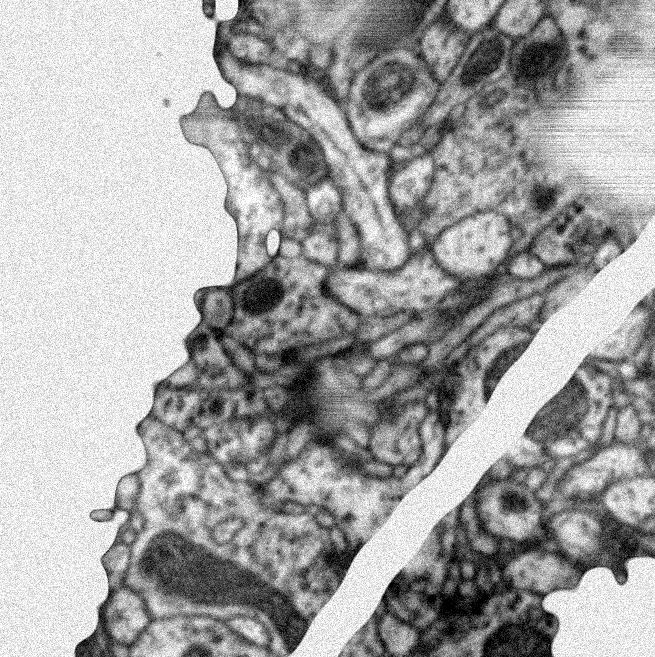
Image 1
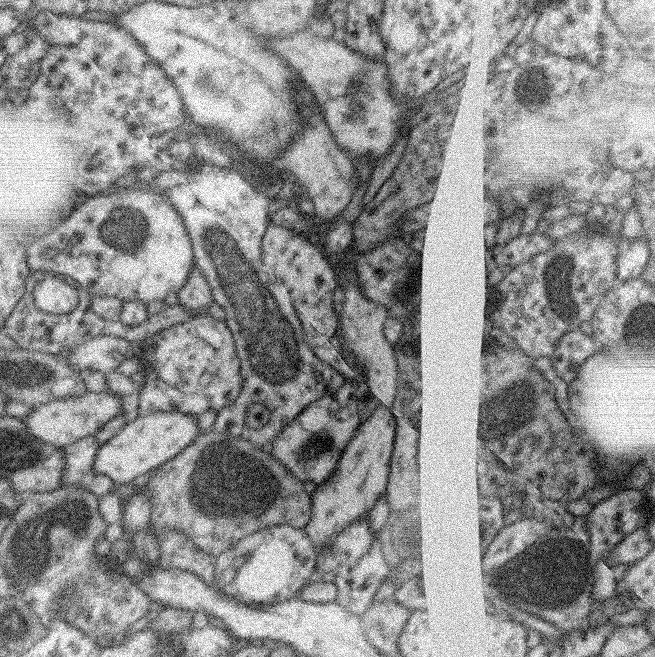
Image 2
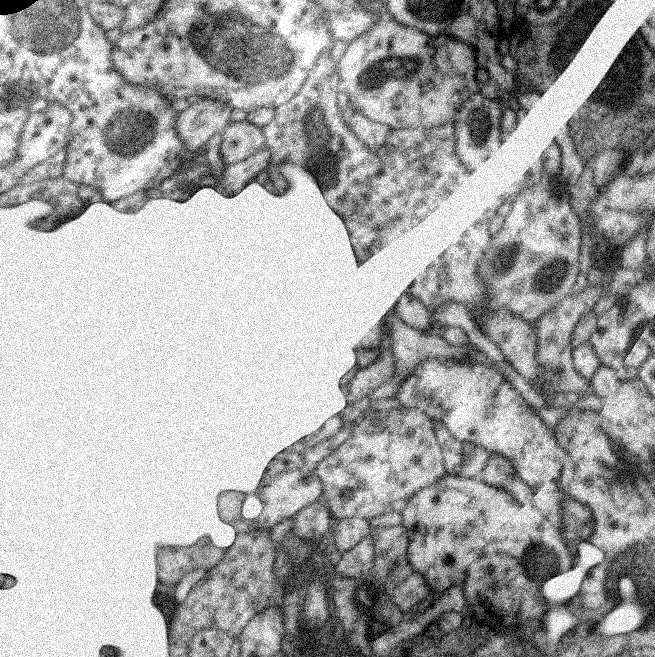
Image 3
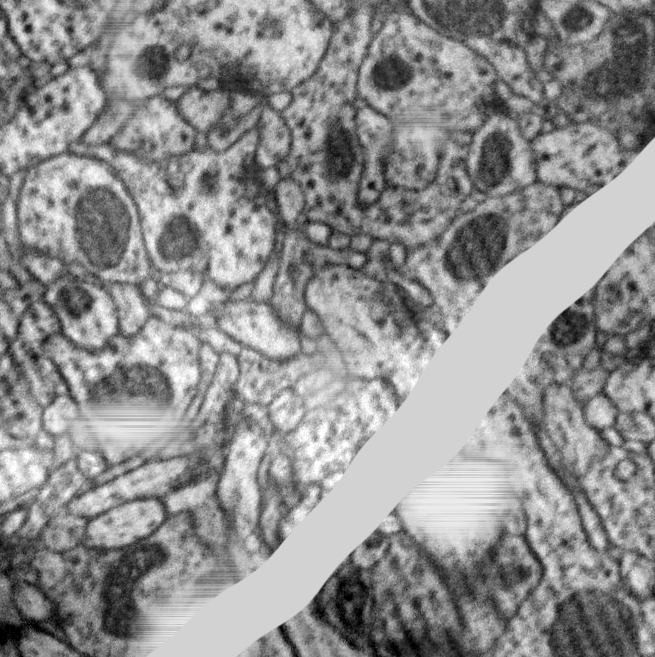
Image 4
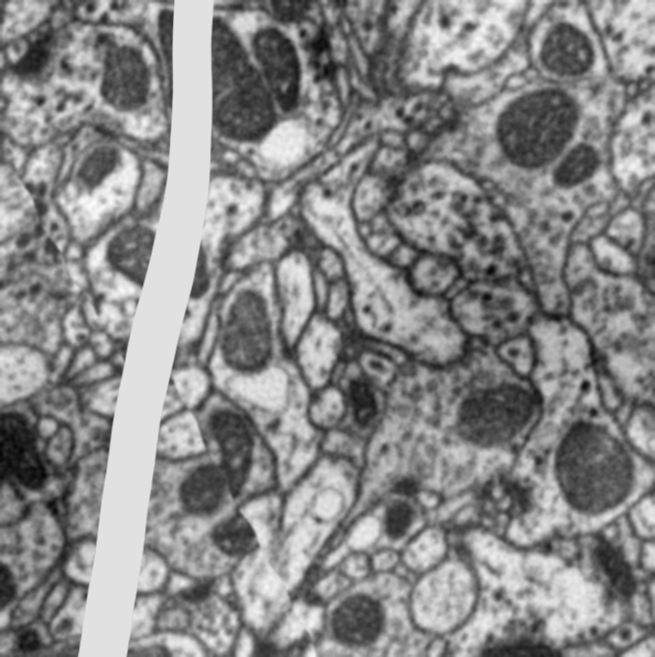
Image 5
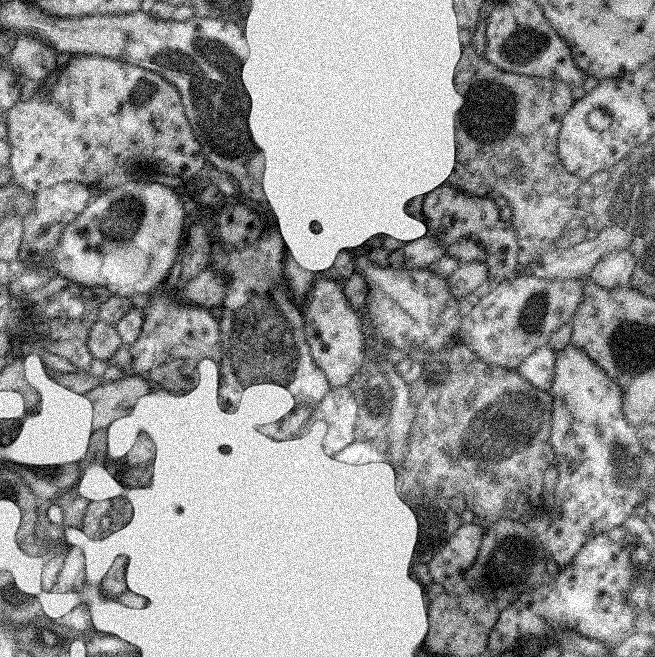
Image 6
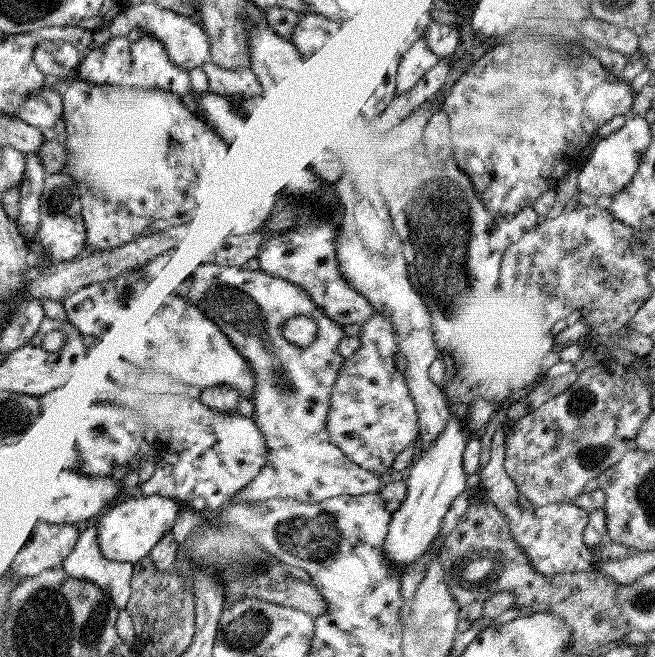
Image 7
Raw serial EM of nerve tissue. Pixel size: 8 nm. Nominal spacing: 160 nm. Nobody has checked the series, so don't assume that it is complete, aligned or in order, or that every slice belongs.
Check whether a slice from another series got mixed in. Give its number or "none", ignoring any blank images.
none

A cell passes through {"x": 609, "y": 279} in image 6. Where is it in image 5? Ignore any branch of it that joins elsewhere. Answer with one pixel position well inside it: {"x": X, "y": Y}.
{"x": 609, "y": 254}

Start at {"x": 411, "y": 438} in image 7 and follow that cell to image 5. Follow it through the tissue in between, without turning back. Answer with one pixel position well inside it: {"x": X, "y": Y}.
{"x": 321, "y": 346}

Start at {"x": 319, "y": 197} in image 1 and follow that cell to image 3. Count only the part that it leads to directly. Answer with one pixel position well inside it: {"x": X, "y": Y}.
{"x": 357, "y": 562}

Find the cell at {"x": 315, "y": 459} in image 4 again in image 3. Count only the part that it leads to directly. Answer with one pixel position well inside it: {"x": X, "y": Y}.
{"x": 388, "y": 457}

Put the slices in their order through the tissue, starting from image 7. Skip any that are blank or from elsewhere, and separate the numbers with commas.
7, 2, 6, 5, 4, 3, 1

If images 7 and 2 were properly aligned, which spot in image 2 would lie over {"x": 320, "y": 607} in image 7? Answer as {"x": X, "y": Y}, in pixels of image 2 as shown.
{"x": 316, "y": 517}

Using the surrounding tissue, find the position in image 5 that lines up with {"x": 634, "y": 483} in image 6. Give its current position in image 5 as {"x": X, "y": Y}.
{"x": 605, "y": 482}

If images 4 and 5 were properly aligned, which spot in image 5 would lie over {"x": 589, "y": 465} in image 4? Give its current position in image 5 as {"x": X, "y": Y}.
{"x": 599, "y": 302}

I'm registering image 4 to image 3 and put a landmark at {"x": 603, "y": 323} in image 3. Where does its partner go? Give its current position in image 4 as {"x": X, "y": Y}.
{"x": 626, "y": 368}

